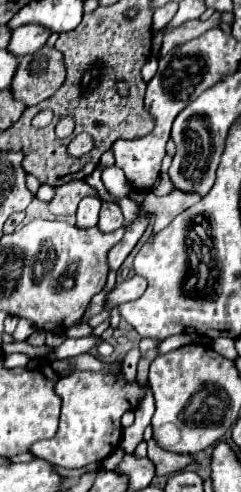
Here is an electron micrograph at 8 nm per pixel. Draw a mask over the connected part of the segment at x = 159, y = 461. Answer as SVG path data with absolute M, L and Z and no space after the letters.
M151 438L147 444L149 444L147 456L155 462L155 468L157 468L157 474L159 474L159 476L167 476L167 474L179 472L179 470L183 470L187 464L191 464L191 456L167 452L167 450L159 448L153 438Z

